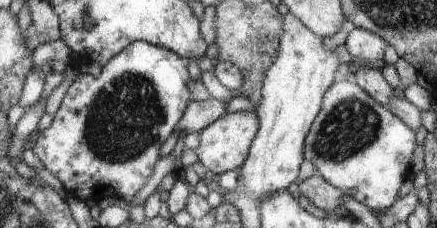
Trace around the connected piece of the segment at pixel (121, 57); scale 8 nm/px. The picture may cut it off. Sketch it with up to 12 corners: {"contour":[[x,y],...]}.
{"contour":[[184,57],[81,74],[32,151],[69,196],[130,199],[178,128]]}

